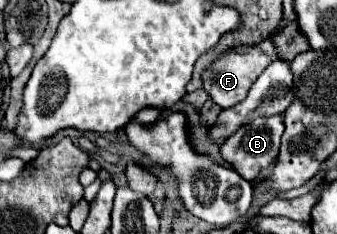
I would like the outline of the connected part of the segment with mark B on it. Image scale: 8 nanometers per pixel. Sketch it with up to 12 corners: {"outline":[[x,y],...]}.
{"outline":[[281,115],[241,125],[221,155],[251,181],[277,159]]}

